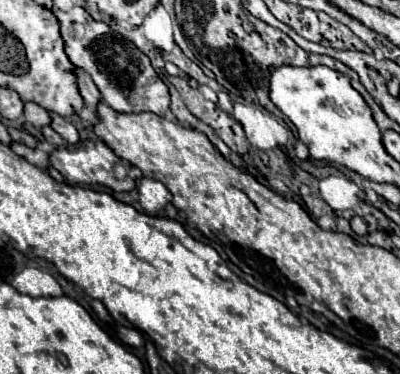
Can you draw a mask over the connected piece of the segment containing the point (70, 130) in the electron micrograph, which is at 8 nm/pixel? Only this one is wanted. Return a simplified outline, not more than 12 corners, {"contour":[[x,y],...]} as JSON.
{"contour":[[50,111],[50,127],[70,145],[80,141],[76,127]]}

